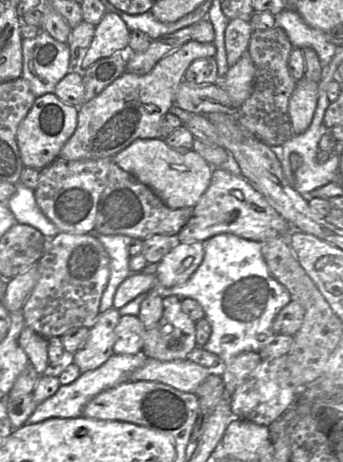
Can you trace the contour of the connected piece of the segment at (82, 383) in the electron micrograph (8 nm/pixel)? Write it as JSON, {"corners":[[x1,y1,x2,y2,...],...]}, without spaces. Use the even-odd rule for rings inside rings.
{"corners":[[142,352,135,355,112,355,99,368,81,374,81,376,71,384,61,385,53,396,38,404,36,410,25,424,36,424,51,418,77,418,83,416,83,409,92,398,105,390,128,381,129,375,134,370,144,366,148,360,149,358]]}

